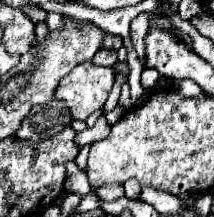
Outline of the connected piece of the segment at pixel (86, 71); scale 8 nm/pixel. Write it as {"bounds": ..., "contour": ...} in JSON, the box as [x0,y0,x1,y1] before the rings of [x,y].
{"bounds":[55,62,115,120],"contour":[[[91,62],[75,66],[57,86],[55,98],[65,100],[75,120],[87,120],[89,114],[103,108],[115,82],[113,68],[93,66]]]}

